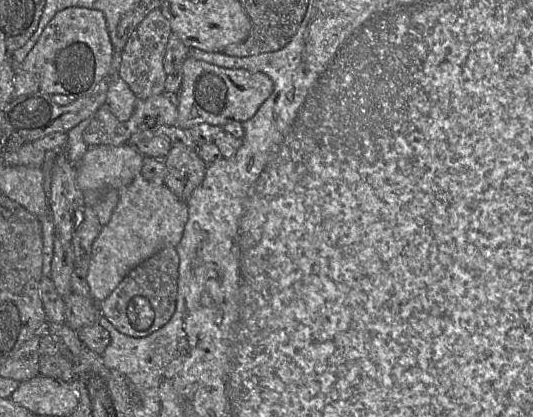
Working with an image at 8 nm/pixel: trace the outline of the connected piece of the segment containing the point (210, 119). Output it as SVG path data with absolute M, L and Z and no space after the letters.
M187 56L183 62L183 79L179 92L175 95L178 117L176 126L189 130L191 127L208 123L221 128L230 122L244 122L254 116L260 106L270 97L273 91L272 80L264 73L250 72L246 69L229 69L203 60Z

